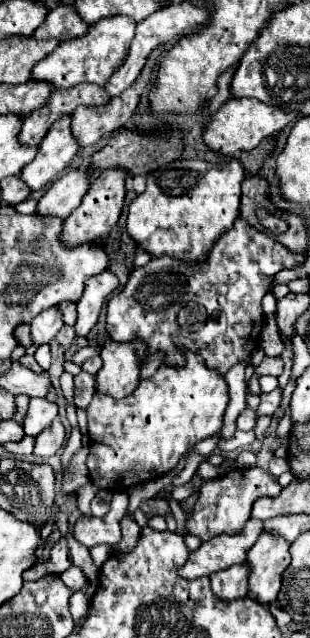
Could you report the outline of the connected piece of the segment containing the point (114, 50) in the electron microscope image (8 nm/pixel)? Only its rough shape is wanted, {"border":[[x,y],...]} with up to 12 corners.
{"border":[[99,20],[61,42],[31,80],[105,86],[127,58],[135,22]]}

